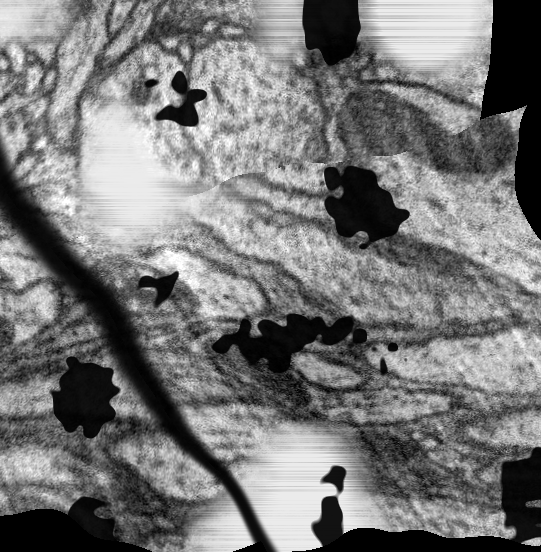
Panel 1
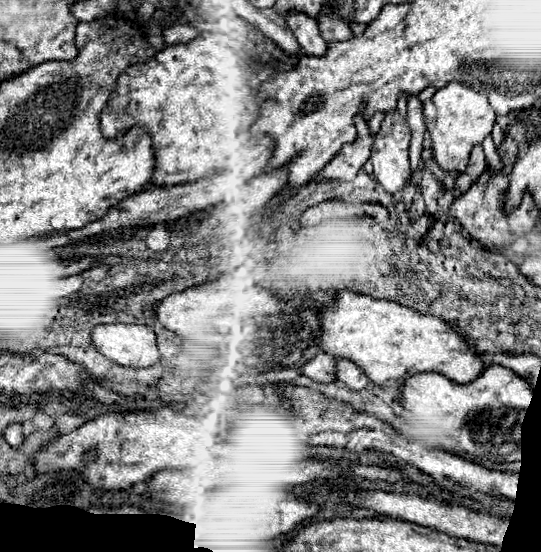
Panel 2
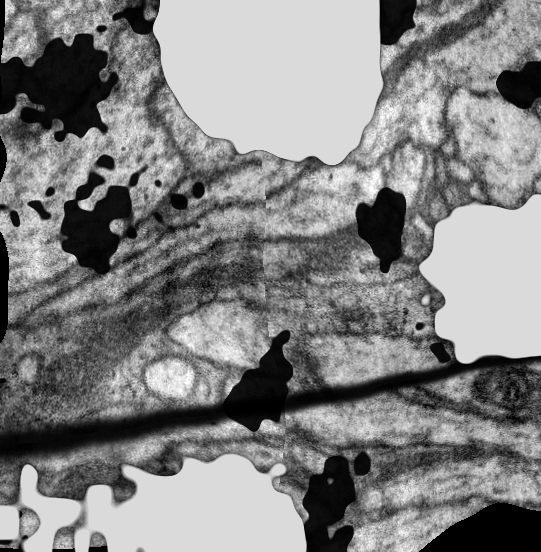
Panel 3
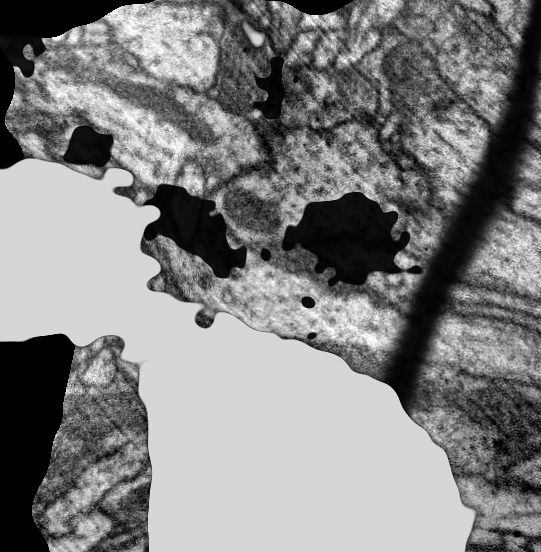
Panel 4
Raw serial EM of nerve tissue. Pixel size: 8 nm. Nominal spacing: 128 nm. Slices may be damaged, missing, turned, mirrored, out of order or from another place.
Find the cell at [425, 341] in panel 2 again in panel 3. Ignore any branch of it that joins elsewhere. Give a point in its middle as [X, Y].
[395, 368]

